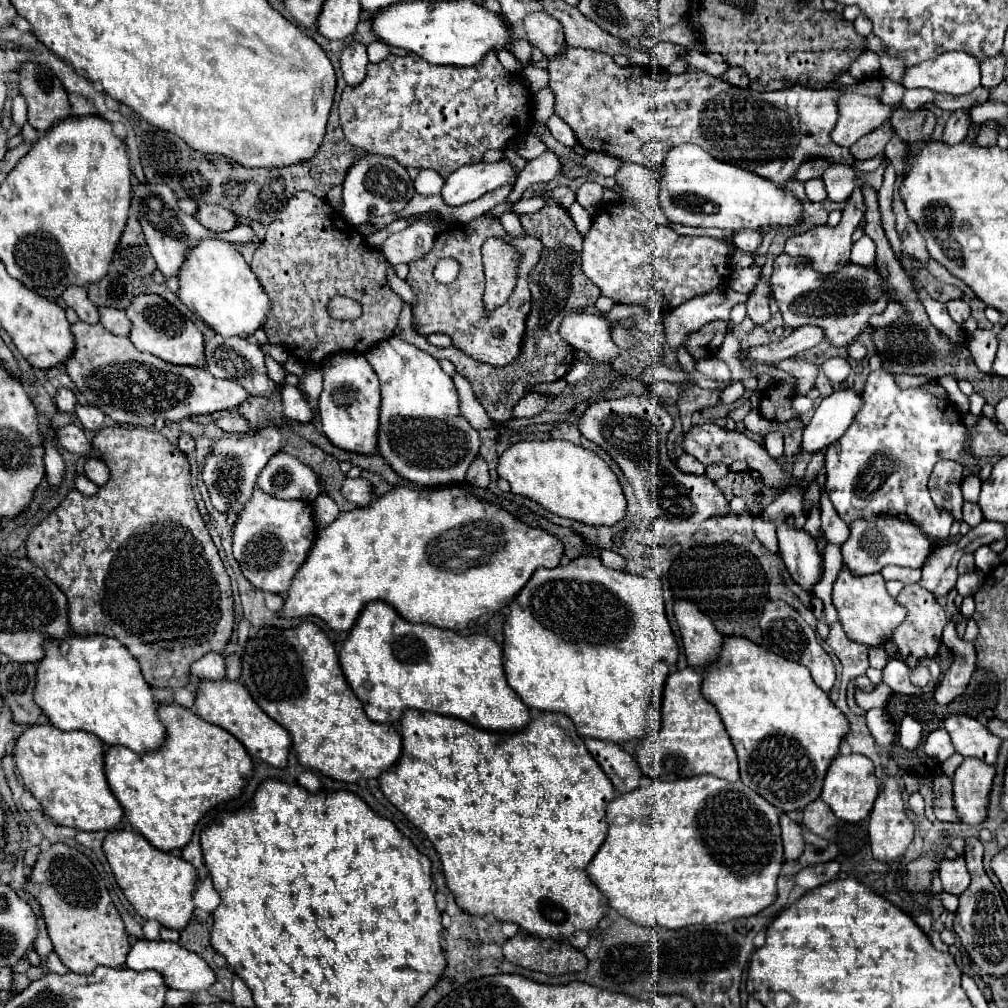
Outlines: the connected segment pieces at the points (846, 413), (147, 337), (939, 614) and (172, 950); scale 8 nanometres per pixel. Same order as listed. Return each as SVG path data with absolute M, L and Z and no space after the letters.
M838 390L826 396L816 408L810 424L804 428L802 452L818 452L836 442L852 424L856 416L854 392Z
M156 294L136 296L134 302L126 308L126 314L132 322L132 330L128 338L140 352L150 352L170 364L186 364L186 366L198 366L198 368L206 364L204 340L200 330L194 326L190 318L186 318L178 308L174 308L160 296Z
M906 584L902 592L896 596L896 600L906 608L906 620L894 630L890 640L896 644L902 660L910 666L916 668L916 664L924 658L932 658L938 652L938 646L942 642L942 630L946 626L946 610L938 604L934 594L930 594L926 588L920 584Z
M136 940L132 942L130 946L130 952L126 956L126 962L124 962L126 968L132 968L136 972L144 972L144 970L156 970L160 972L164 978L166 978L166 984L170 988L176 988L176 990L184 990L184 992L202 992L202 990L208 990L214 982L216 982L216 974L214 970L194 952L174 944L174 942L164 942L164 940Z

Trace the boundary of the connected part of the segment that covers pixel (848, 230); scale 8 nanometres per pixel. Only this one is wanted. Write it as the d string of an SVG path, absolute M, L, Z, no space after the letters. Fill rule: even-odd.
M854 188L854 192L850 194L850 198L844 202L844 212L842 212L842 220L836 228L830 226L814 226L804 234L796 234L790 236L786 240L786 248L784 252L790 256L804 256L808 260L812 260L814 268L820 274L832 274L836 270L840 270L844 264L848 264L850 260L850 248L852 248L852 232L856 230L856 226L860 224L864 216L864 202L862 202L862 192L860 188Z

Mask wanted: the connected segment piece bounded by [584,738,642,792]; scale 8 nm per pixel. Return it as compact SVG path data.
M586 738L584 744L618 792L630 792L638 786L642 772L636 760L628 752L624 752L616 742Z

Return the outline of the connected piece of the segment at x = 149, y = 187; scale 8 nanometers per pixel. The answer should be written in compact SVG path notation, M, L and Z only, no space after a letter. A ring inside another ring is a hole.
M134 184L132 188L132 212L136 214L142 230L144 230L144 236L146 236L146 244L150 248L150 254L154 256L156 260L156 266L158 270L170 278L170 276L176 276L178 274L178 268L184 260L184 254L196 246L204 236L214 236L214 238L220 238L220 240L228 240L228 242L234 242L234 244L244 244L244 242L252 242L254 240L254 230L250 226L238 226L234 228L234 232L224 232L224 234L216 234L204 226L200 226L200 222L194 218L194 216L188 216L184 214L178 204L176 204L176 194L174 190L170 190L170 186L166 184Z

